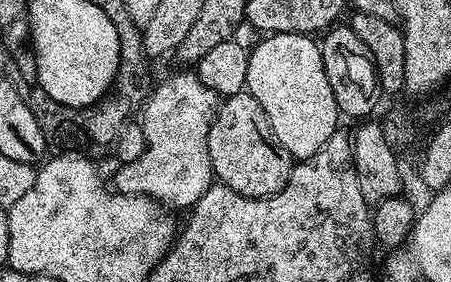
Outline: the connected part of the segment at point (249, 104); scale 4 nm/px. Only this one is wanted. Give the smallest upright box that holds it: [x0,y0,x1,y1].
[208,89,292,199]

